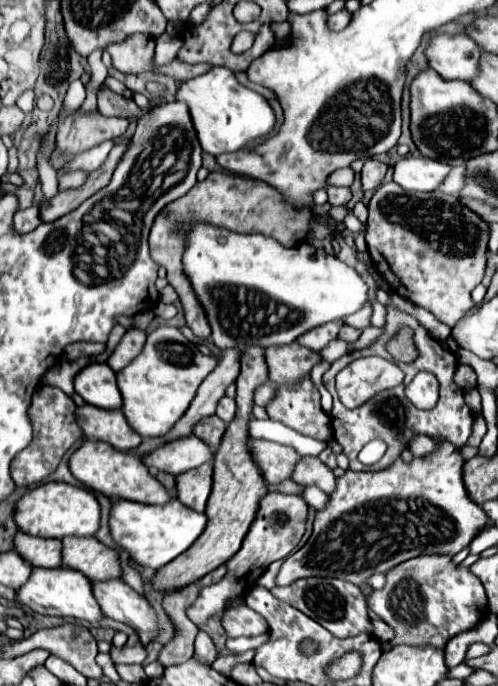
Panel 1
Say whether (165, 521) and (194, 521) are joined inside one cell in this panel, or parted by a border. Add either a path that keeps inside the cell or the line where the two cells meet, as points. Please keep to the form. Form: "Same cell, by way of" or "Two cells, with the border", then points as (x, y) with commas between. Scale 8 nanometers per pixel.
Same cell, by way of (170, 529)

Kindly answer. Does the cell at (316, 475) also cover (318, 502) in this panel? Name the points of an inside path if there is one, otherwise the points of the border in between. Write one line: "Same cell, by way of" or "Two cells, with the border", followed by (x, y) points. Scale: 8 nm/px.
Two cells, with the border (303, 487), (317, 486), (318, 488), (320, 488), (320, 490), (323, 490), (326, 494), (328, 494)

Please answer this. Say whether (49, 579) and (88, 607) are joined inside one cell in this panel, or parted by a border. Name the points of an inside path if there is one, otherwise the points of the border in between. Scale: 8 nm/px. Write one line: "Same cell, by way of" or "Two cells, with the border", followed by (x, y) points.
Same cell, by way of (69, 593)

